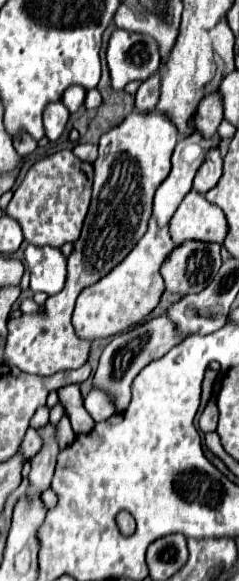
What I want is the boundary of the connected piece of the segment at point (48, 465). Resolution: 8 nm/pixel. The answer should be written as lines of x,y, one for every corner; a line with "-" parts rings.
45,425
43,427
43,449
31,459
31,473
29,473
29,489
27,489
27,497
35,497
39,493
43,493
45,489
49,489
51,485
51,477
55,471
55,459
59,453
57,441
55,441
55,427
53,425

